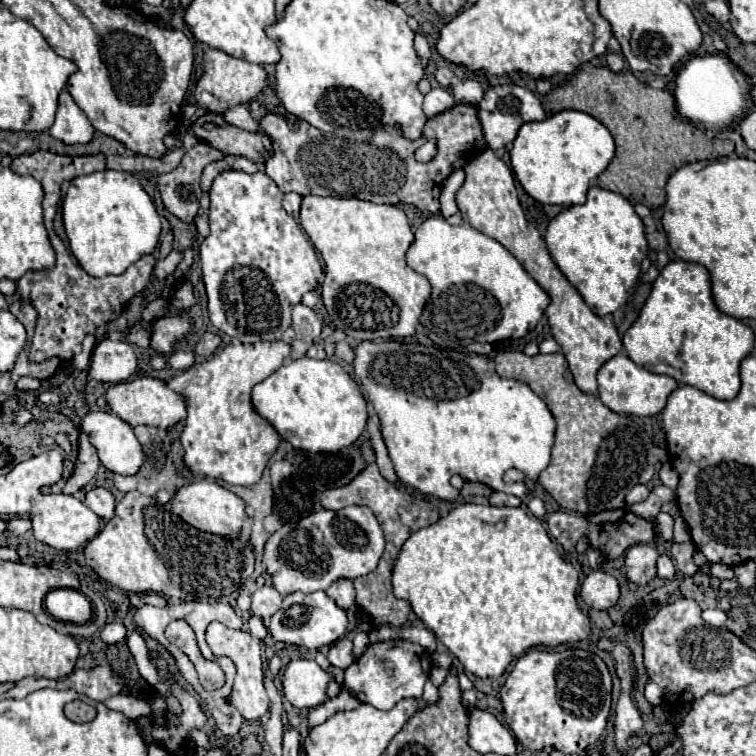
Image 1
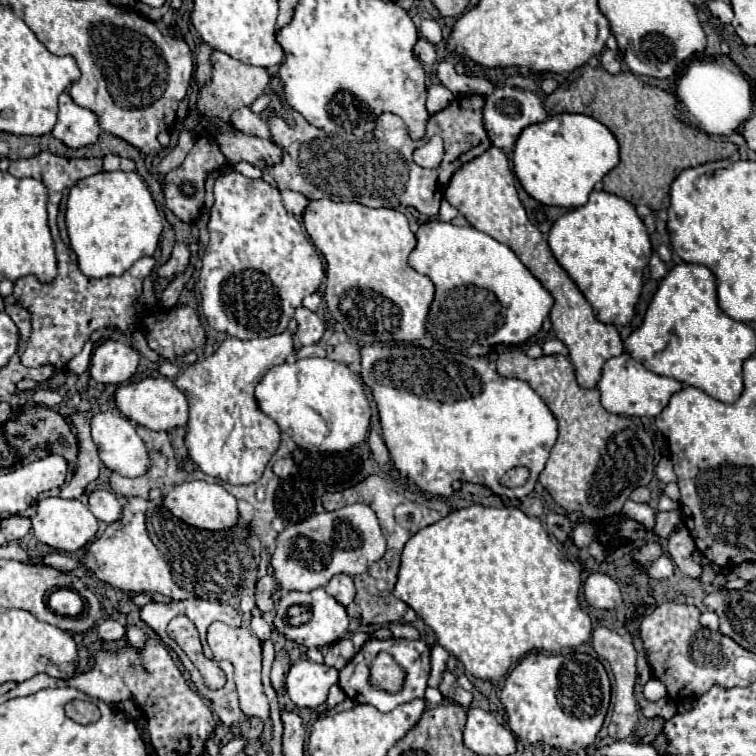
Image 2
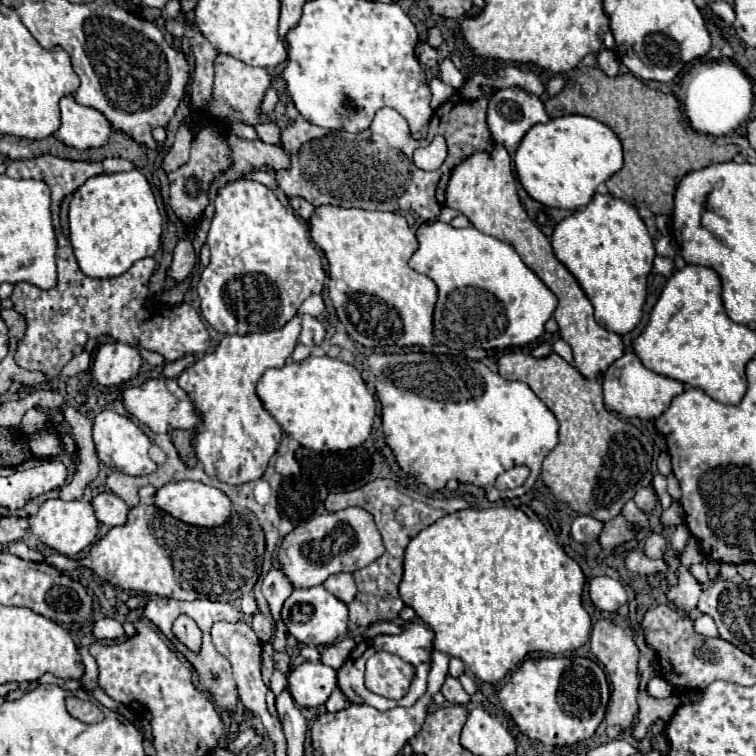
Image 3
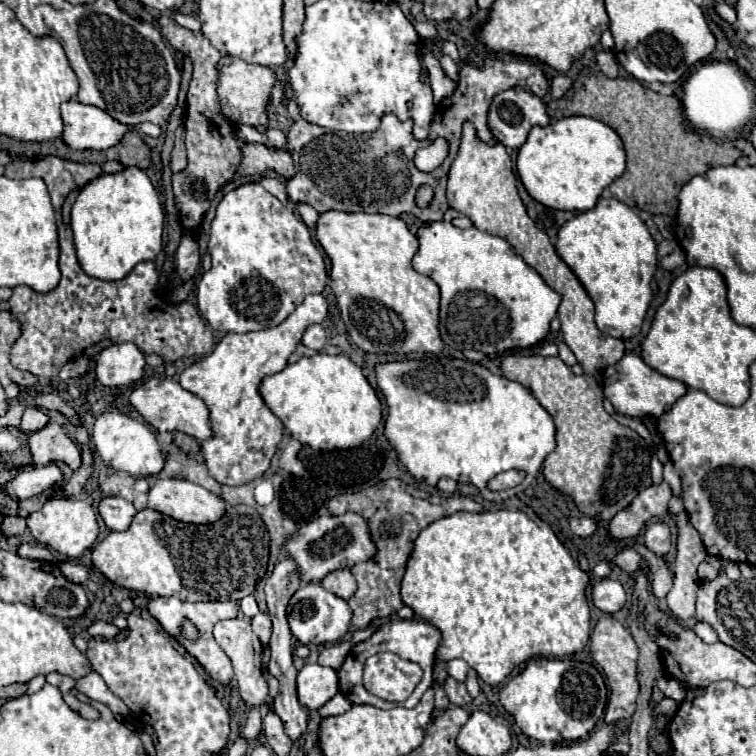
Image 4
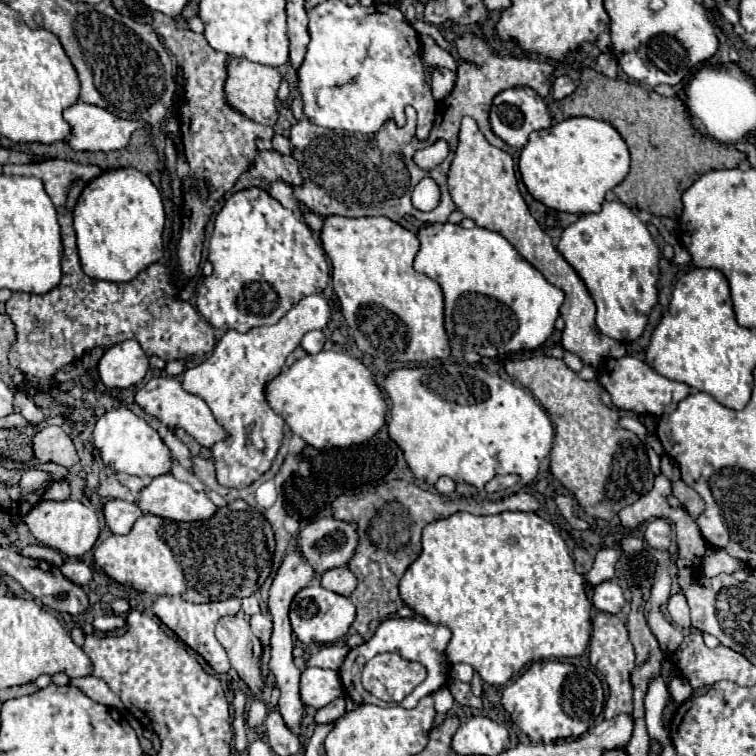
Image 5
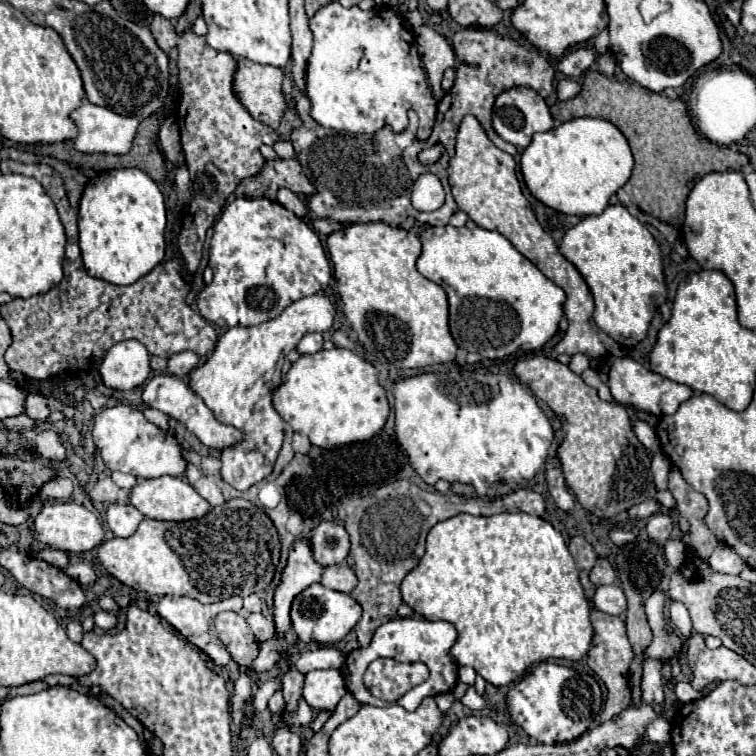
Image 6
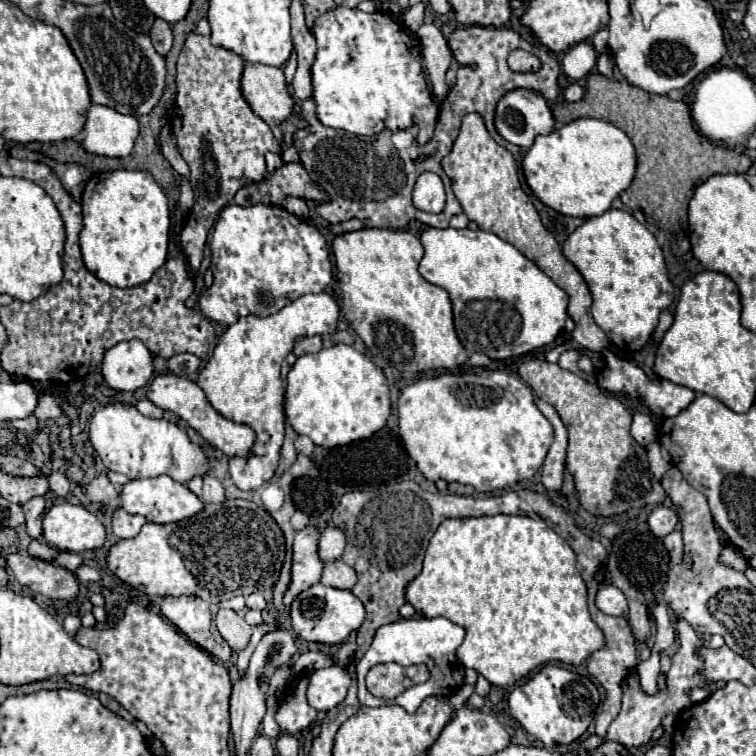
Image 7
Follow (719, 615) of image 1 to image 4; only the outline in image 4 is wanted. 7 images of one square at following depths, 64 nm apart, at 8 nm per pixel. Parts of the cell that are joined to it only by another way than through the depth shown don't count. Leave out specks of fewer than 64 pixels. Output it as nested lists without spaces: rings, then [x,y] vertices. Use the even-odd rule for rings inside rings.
[[[696,622],[692,629],[707,644],[713,644],[719,640],[717,634],[709,624]]]

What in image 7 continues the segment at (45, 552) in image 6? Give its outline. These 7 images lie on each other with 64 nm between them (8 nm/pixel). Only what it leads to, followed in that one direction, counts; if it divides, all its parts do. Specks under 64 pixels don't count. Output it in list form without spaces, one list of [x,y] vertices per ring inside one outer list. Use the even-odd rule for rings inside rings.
[[[60,552],[58,554],[58,558],[54,560],[54,564],[58,564],[58,566],[62,566],[62,568],[68,568],[70,572],[74,572],[76,568],[80,568],[82,564],[84,564],[84,556],[80,556],[80,554],[72,554],[72,552]]]

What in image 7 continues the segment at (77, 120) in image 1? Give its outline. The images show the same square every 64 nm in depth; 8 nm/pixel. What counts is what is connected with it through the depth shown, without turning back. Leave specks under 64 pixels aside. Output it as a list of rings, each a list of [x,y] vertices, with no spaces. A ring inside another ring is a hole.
[[[92,104],[86,114],[84,150],[92,154],[122,158],[130,156],[138,138],[140,126],[134,116],[124,116],[108,106]]]

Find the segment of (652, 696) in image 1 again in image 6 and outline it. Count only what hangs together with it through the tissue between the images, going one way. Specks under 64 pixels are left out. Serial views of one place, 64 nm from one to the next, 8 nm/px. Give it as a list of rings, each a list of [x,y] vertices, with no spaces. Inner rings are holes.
[[[682,682],[682,684],[676,684],[676,696],[678,696],[680,702],[688,704],[688,702],[694,702],[694,700],[702,698],[704,694],[698,692],[698,690],[694,690],[690,684],[684,684],[684,682]]]

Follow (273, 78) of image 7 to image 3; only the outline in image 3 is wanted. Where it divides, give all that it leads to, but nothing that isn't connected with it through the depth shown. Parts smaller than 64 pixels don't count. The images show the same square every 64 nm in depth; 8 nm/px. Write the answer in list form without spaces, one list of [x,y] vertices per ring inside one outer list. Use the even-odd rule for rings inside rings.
[[[218,54],[214,66],[216,66],[214,92],[212,92],[214,98],[206,110],[226,124],[232,124],[232,122],[242,122],[242,124],[250,124],[250,126],[260,124],[260,104],[270,86],[268,70],[248,66],[228,54]]]

